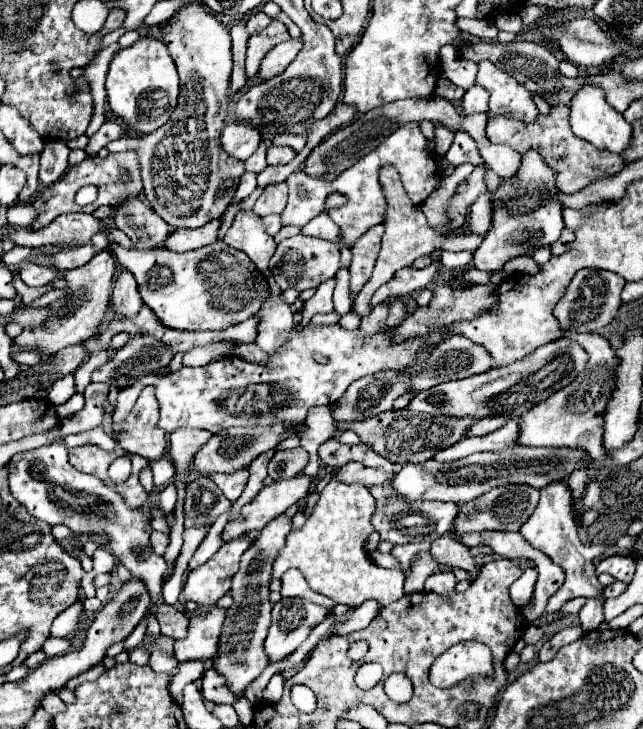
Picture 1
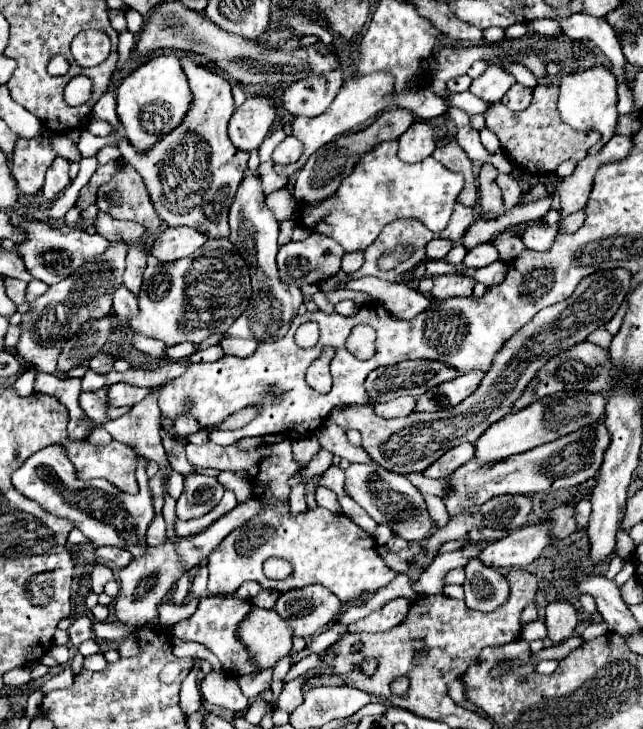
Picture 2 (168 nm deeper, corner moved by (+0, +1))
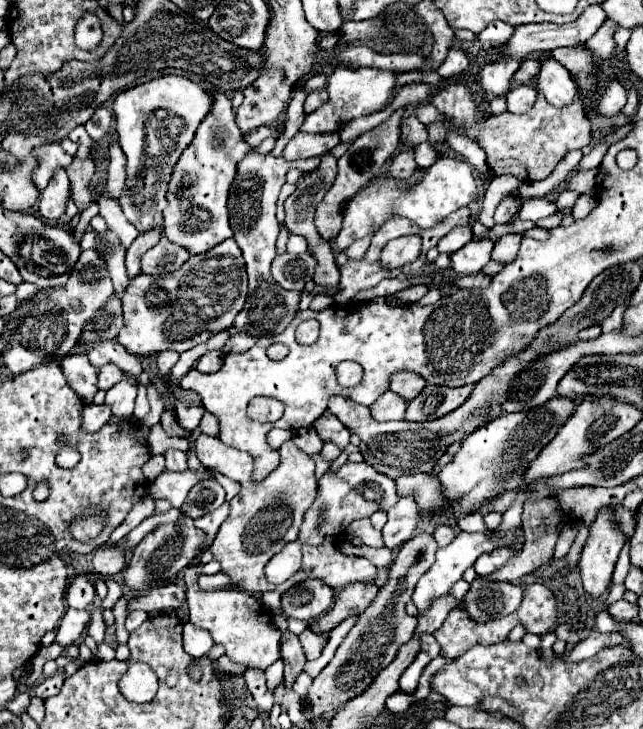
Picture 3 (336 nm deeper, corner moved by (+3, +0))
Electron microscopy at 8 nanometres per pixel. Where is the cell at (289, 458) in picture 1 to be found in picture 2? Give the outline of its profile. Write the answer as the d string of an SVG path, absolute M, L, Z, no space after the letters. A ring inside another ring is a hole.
M314 434L292 440L292 454L302 468L318 454L318 450L320 450L320 444L318 444L318 438Z

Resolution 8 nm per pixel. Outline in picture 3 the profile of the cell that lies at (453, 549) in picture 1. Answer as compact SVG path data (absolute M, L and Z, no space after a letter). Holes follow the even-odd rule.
M477 577L465 595L467 613L471 619L489 621L513 613L521 605L521 587L513 583L493 583Z

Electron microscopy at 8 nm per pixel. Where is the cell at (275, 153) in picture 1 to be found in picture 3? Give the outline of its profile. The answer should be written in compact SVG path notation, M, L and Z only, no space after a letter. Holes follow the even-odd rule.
M297 133L283 151L283 157L289 161L317 157L329 153L339 143L339 133L325 133L325 135L311 135L311 133Z

